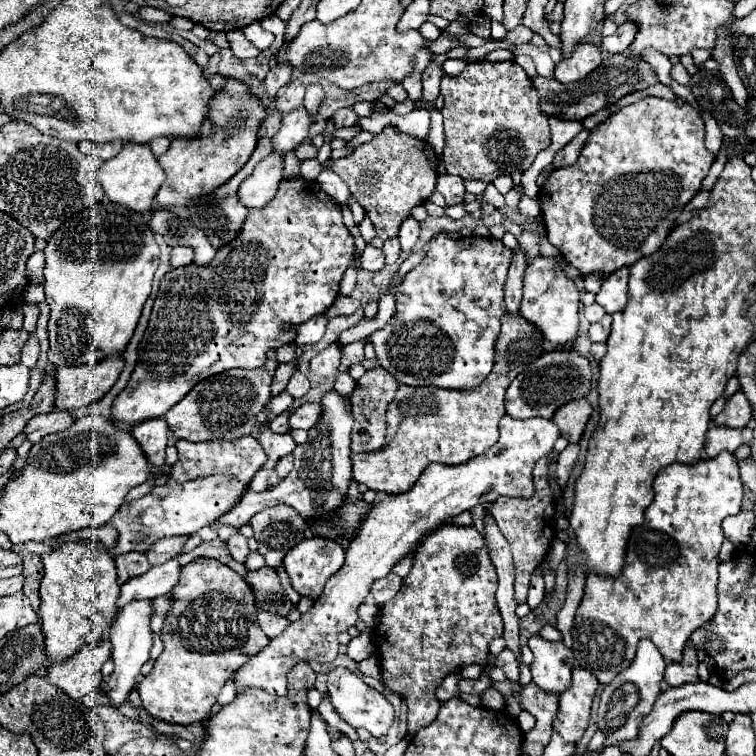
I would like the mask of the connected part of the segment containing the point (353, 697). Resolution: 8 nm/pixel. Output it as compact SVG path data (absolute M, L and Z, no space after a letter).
M337 667L329 673L329 695L331 695L331 703L337 711L337 715L347 721L353 729L367 729L373 737L383 737L387 735L389 727L393 725L393 705L387 701L385 693L377 691L377 689L371 689L369 685L365 685L361 681L359 675L355 675L353 671L349 669L343 669L343 667Z

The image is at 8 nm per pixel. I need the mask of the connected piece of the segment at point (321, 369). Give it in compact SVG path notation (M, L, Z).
M331 343L329 347L325 347L317 357L311 359L309 369L321 377L331 377L337 375L341 363L341 345L339 343Z

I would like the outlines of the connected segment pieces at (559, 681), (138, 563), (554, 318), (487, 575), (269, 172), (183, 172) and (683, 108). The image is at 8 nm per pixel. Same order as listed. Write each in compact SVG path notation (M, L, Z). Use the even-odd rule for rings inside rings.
M539 633L529 637L529 649L535 655L531 663L533 681L547 693L563 693L571 685L571 669L575 665L573 651L563 641L545 641Z
M135 551L117 555L115 565L117 565L117 583L119 585L149 571L149 563L147 563L145 553L135 553Z
M537 255L525 269L525 281L523 281L523 299L519 305L519 313L533 321L543 337L559 347L571 349L577 337L577 325L579 325L579 289L577 285L565 277L563 273L563 261L549 259L543 255Z
M445 523L441 525L441 529L435 529L435 533L425 537L425 545L417 549L413 557L413 569L403 579L399 593L389 603L381 605L381 619L373 631L377 653L381 659L383 679L387 687L407 699L407 729L411 737L435 719L441 705L435 697L435 689L441 685L443 677L451 669L473 663L485 667L485 659L489 655L489 641L503 635L503 621L497 609L495 589L497 573L493 569L483 535L475 527Z
M269 153L255 171L241 183L237 195L241 197L241 203L245 203L249 209L261 209L265 203L275 197L277 187L283 179L283 155L281 153Z
M225 79L223 87L213 95L209 103L209 119L203 121L199 137L195 139L173 139L171 147L159 157L161 167L167 173L165 185L157 193L157 205L189 205L191 199L201 193L213 193L217 187L227 183L251 157L257 145L261 121L267 117L267 107L255 97L249 85L237 79ZM207 127L213 131L207 133Z
M647 97L609 115L591 131L577 163L555 169L539 191L549 243L555 245L583 277L591 273L609 275L613 269L631 267L641 257L655 253L667 239L667 231L671 231L683 207L699 193L701 181L715 161L715 155L705 149L703 137L705 121L687 103L679 105L677 101Z

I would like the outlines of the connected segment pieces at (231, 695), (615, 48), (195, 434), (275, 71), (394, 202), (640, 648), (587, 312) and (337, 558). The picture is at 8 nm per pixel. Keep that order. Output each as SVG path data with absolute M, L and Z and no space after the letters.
M235 673L222 687L222 689L217 697L217 702L222 706L233 701L237 695L237 688L233 681L234 676L235 676Z
M625 21L625 23L621 23L619 25L619 29L613 33L613 35L609 35L609 37L605 37L603 39L603 49L607 51L607 53L623 53L631 43L633 43L633 39L635 39L635 35L637 35L637 23L633 23L633 21Z
M267 359L261 369L229 369L217 377L209 377L199 381L193 391L189 391L169 413L165 413L165 421L177 439L189 441L209 441L213 437L235 439L243 435L251 435L255 427L255 419L271 399L271 379L277 369L275 359Z
M277 61L277 65L269 69L265 77L265 89L269 91L271 97L275 97L277 91L291 81L291 73L293 73L293 67L289 65L289 61Z
M387 125L373 141L357 147L349 157L329 159L327 169L349 185L351 195L361 203L383 241L399 233L399 225L411 215L411 209L425 203L437 183L437 157L433 147L427 141L401 133L393 125Z
M641 639L637 645L637 655L633 663L619 673L601 693L601 705L599 705L599 729L607 735L607 743L621 743L621 741L633 741L637 737L637 729L641 721L651 713L651 707L661 693L659 685L665 671L665 659L661 657L659 649L649 641Z
M593 303L593 305L589 305L589 307L583 309L583 315L587 317L589 323L597 323L597 321L601 321L601 317L605 315L605 309L603 309L599 303Z
M311 537L295 545L283 559L293 589L301 597L319 599L327 579L341 569L345 551L331 539Z

